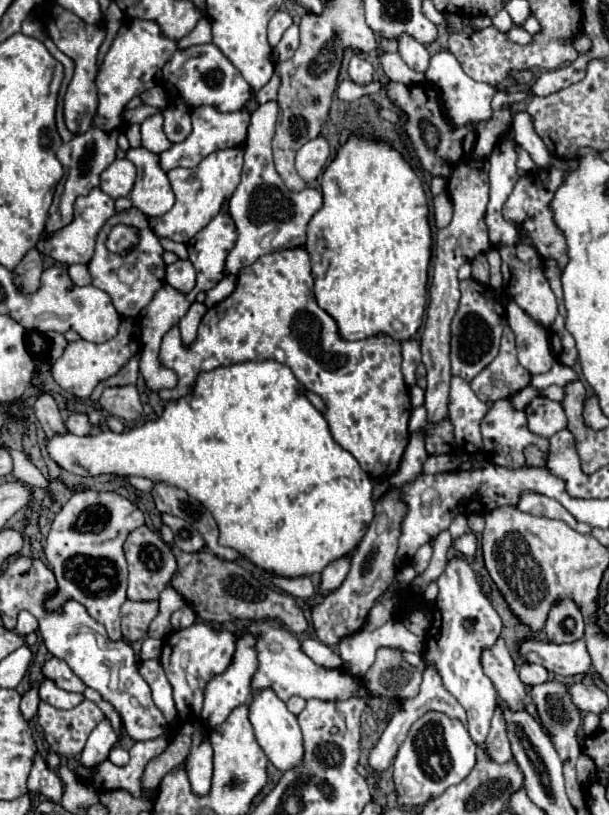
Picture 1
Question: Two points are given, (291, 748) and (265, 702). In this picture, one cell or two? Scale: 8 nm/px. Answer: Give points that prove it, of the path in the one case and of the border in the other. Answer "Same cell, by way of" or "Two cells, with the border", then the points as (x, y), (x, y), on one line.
Same cell, by way of (281, 725)

